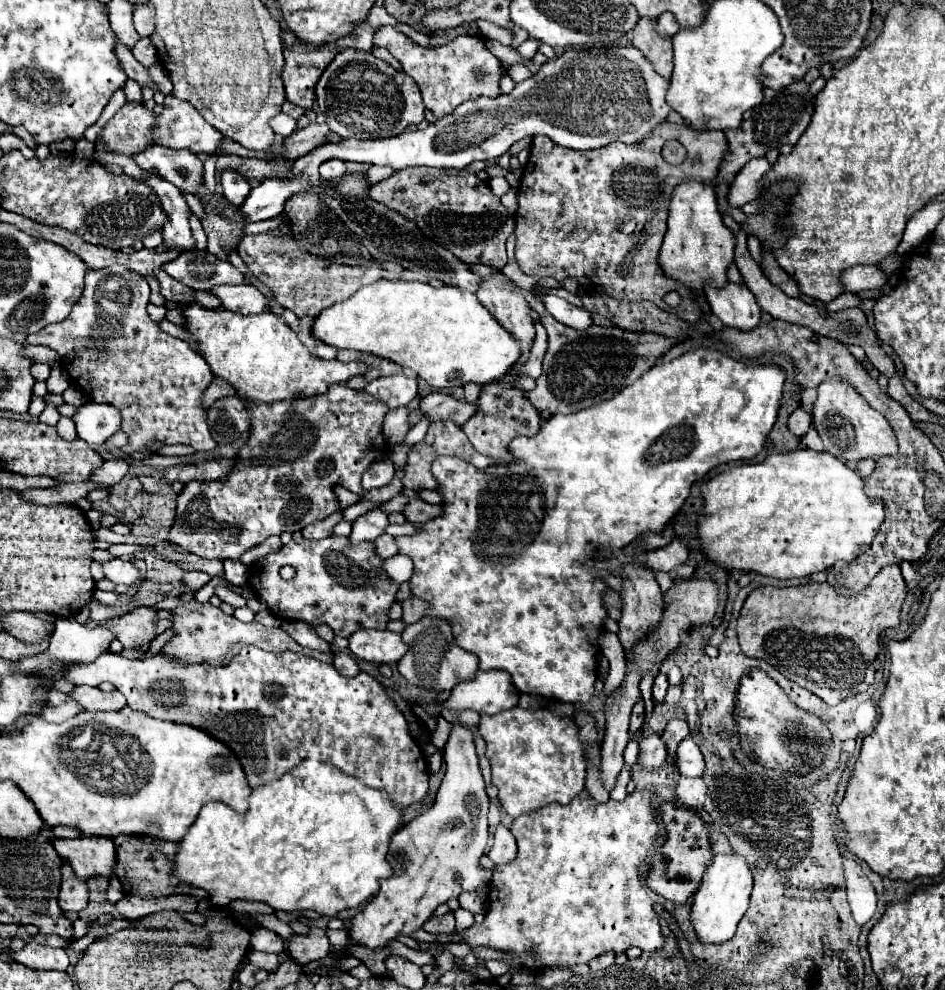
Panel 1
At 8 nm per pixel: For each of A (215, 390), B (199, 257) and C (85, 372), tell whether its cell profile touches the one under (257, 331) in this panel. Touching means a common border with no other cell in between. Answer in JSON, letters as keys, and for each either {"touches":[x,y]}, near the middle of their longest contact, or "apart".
{"A":{"touches":[227,383]},"B":{"touches":[228,284]},"C":{"touches":[206,363]}}

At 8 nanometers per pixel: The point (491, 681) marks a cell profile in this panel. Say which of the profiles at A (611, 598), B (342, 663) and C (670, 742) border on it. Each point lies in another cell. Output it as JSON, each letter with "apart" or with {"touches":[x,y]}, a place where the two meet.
{"A":"apart","B":"apart","C":"apart"}

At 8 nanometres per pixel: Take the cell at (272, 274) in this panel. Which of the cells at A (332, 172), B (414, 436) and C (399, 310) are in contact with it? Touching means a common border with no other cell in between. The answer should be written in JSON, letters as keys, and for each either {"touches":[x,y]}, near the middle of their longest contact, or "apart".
{"A":"apart","B":"apart","C":{"touches":[347,298]}}

